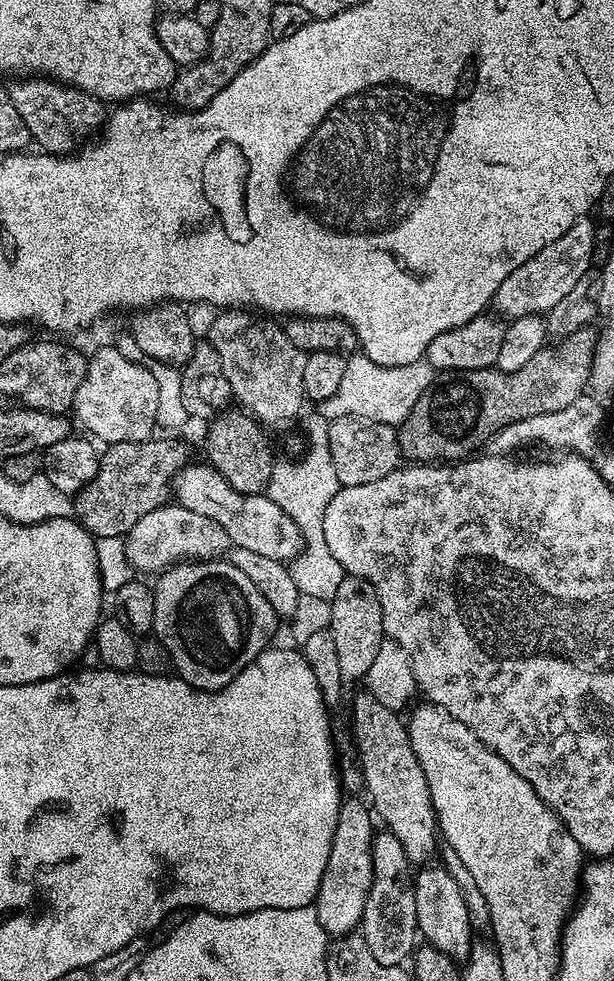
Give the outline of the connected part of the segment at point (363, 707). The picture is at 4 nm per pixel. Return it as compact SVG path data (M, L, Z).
M367 690L352 700L352 733L355 751L358 753L360 771L364 774L364 788L375 815L384 819L383 827L402 842L409 865L424 866L438 852L438 825L436 811L430 798L422 766L410 747L408 730L403 719L395 711L382 706Z

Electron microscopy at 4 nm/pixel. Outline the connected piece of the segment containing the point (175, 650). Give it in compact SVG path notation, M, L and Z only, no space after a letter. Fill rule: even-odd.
M224 558L181 562L159 573L154 594L155 639L166 646L175 675L203 692L225 688L259 652L272 642L278 627L275 610L266 598Z

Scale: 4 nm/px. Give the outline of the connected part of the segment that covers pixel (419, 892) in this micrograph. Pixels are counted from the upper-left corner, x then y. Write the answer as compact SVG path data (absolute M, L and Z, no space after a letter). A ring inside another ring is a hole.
M443 866L432 867L421 867L414 876L416 927L419 935L428 939L425 941L431 947L442 950L442 954L457 962L467 961L474 939L474 927L468 916L466 902L462 898L462 890L458 890L458 882L450 878Z

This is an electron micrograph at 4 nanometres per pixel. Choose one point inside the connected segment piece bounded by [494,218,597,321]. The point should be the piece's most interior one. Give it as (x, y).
(537, 286)

